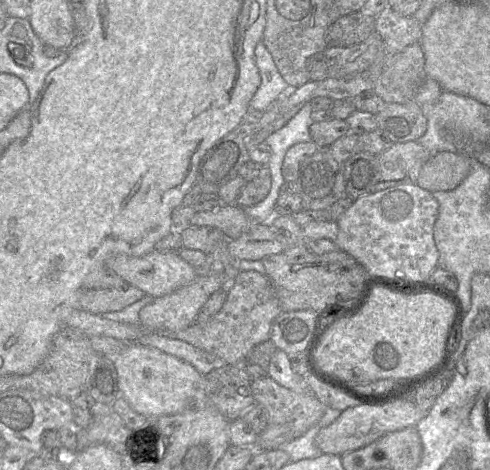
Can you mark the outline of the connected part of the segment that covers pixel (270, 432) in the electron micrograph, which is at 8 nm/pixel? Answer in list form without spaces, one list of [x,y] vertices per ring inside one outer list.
[[[268,375],[251,382],[251,390],[256,404],[261,405],[267,414],[265,429],[258,434],[257,441],[253,448],[255,451],[280,450],[279,447],[302,436],[313,427],[324,415],[326,408],[323,403],[312,393],[297,393],[285,388],[274,381]]]

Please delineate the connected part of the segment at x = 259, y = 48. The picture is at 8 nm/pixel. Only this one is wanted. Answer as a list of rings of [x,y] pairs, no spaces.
[[[260,41],[255,48],[255,61],[261,75],[261,84],[252,97],[249,108],[264,113],[272,101],[291,88],[279,73],[263,41]]]

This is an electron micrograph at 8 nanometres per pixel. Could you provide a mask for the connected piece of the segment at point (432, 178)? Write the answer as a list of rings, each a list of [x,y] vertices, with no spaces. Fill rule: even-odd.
[[[440,152],[423,165],[416,184],[427,191],[451,191],[469,174],[471,157],[458,152]]]

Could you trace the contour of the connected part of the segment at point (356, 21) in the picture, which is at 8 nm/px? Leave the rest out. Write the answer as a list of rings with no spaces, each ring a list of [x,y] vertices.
[[[357,11],[338,18],[326,32],[328,47],[351,47],[364,42],[375,31],[375,17]]]

